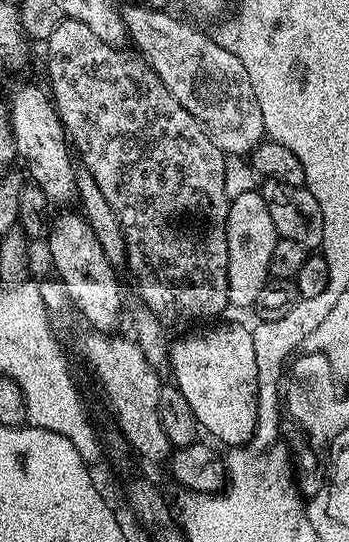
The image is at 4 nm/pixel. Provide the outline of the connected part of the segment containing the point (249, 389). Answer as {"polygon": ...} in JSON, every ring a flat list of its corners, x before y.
{"polygon":[[218,325,202,327,199,333,190,333,178,342,169,346,169,372,174,372,173,384,188,399,188,407,192,407,192,415,196,415,199,426,206,429,226,447,245,445,254,434,258,422,258,368,256,367,256,347,254,335,249,328,242,325]]}

